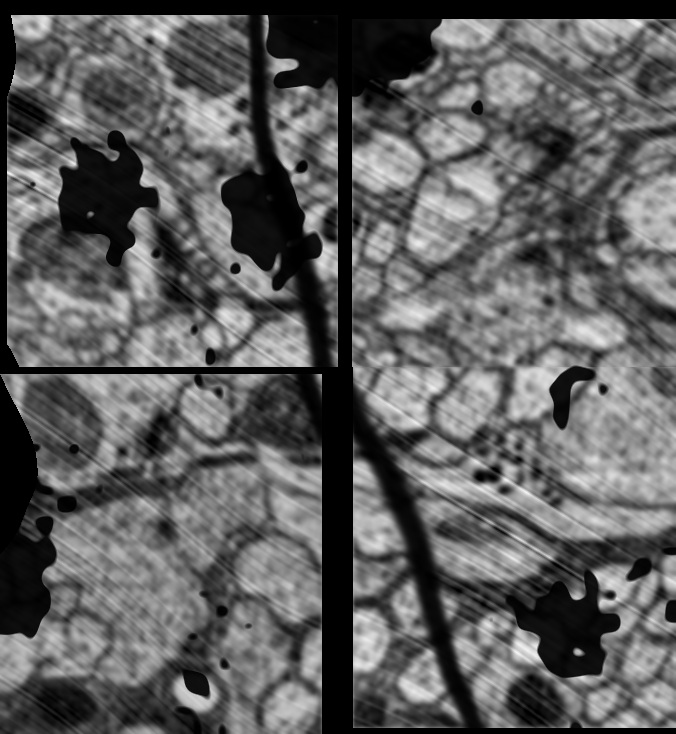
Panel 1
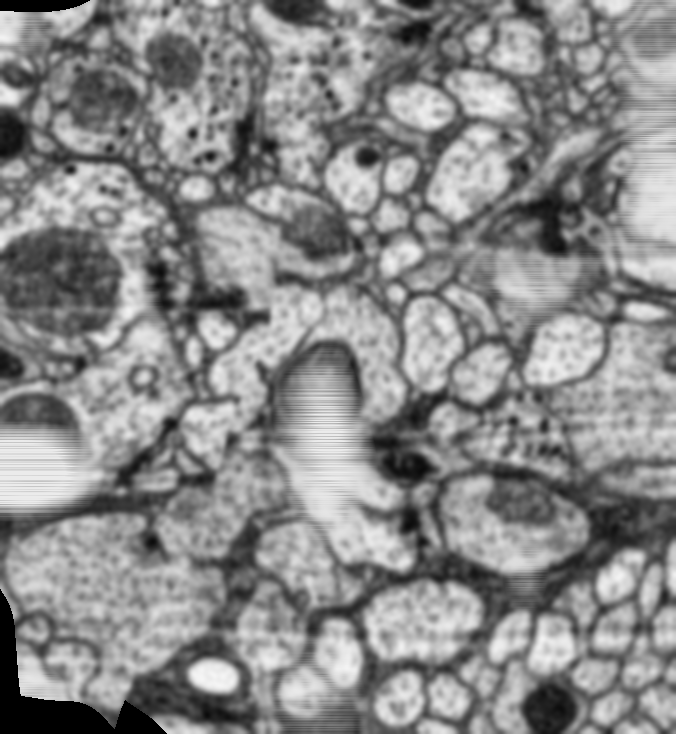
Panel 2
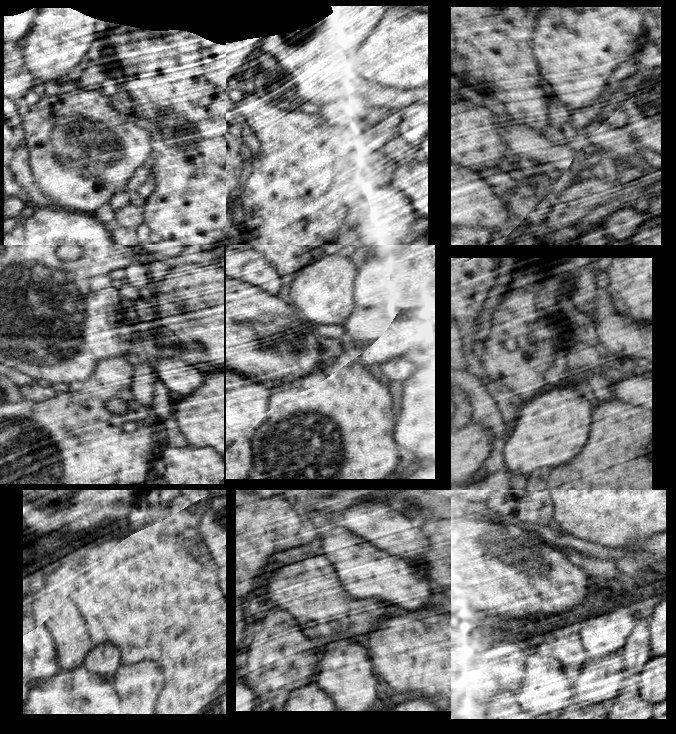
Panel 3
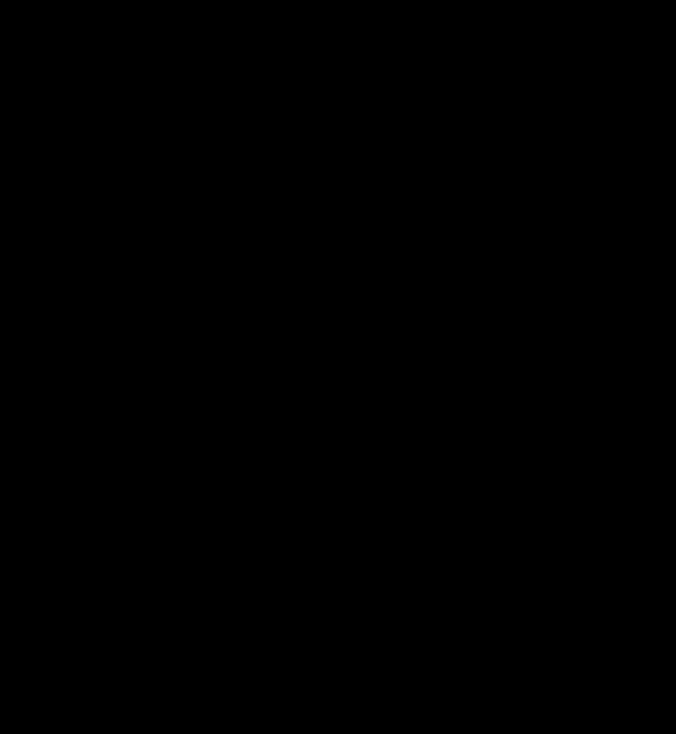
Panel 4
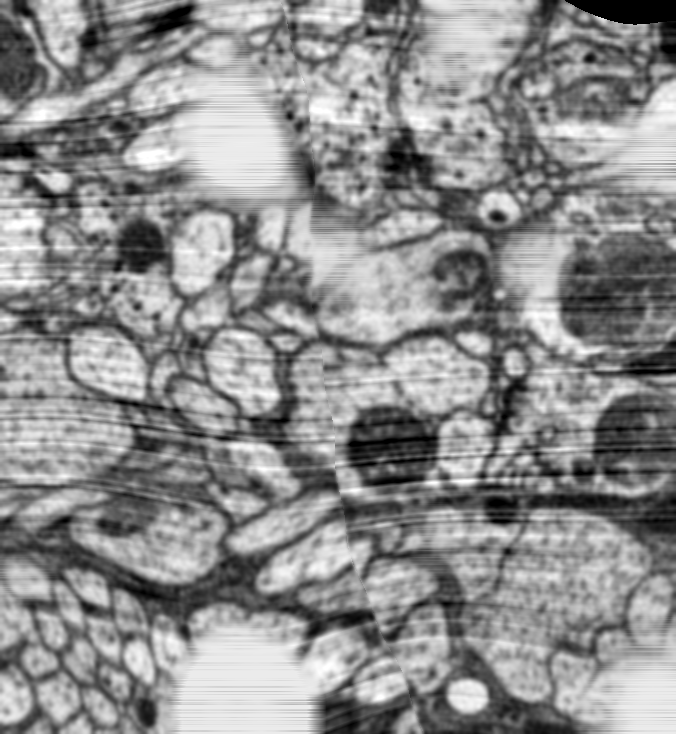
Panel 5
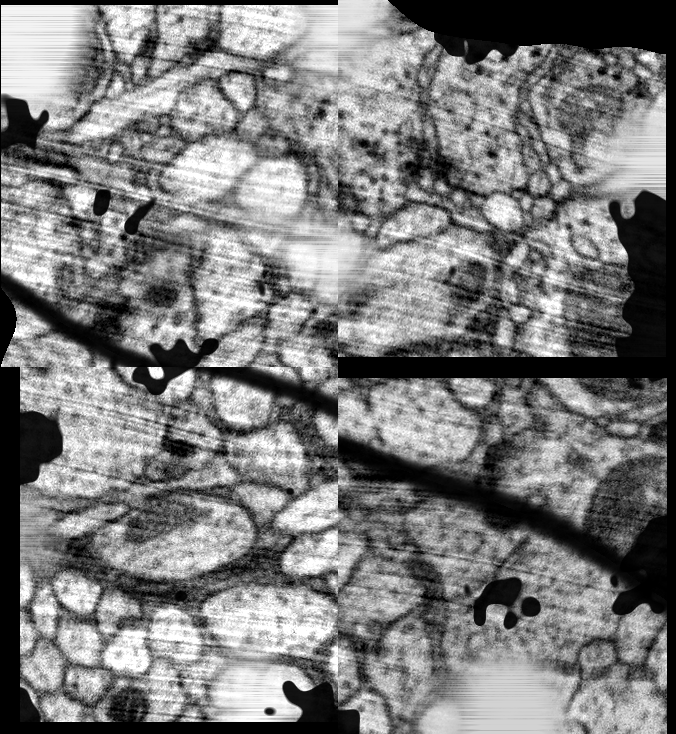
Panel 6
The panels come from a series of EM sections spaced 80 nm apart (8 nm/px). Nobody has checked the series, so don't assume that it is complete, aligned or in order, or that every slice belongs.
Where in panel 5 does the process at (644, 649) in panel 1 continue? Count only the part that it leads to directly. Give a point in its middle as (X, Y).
(82, 662)

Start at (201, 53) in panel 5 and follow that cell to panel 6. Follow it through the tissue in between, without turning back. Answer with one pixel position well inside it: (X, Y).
(239, 89)

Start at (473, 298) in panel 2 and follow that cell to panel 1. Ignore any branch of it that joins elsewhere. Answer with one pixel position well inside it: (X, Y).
(410, 347)

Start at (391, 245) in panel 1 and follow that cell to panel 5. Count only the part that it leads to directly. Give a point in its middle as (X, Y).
(270, 221)

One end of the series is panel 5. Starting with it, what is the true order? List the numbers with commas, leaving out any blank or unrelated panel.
5, 6, 3, 2, 1

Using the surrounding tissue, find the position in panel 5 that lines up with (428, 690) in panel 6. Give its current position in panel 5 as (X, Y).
(451, 664)

